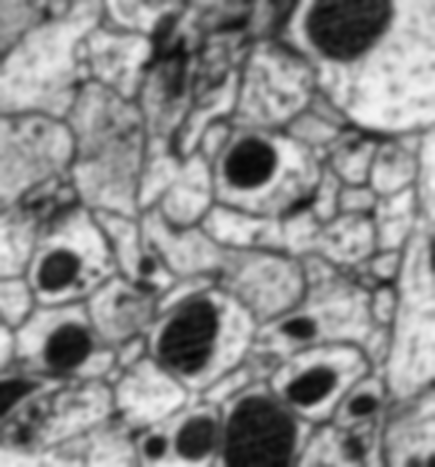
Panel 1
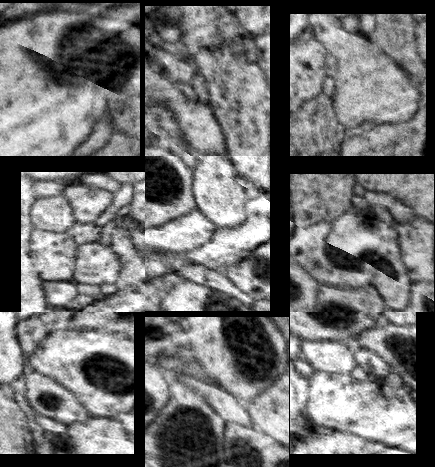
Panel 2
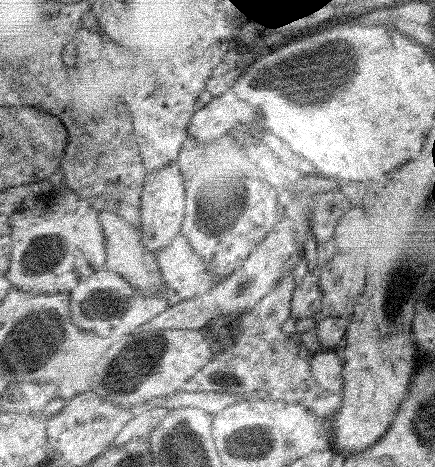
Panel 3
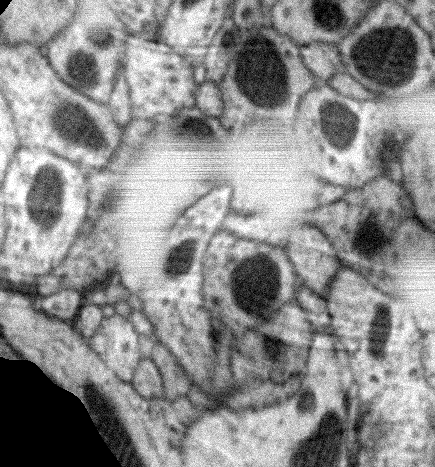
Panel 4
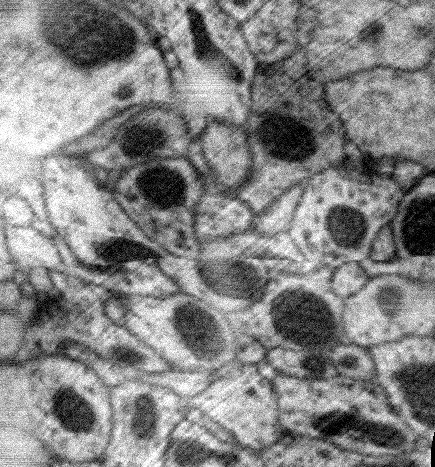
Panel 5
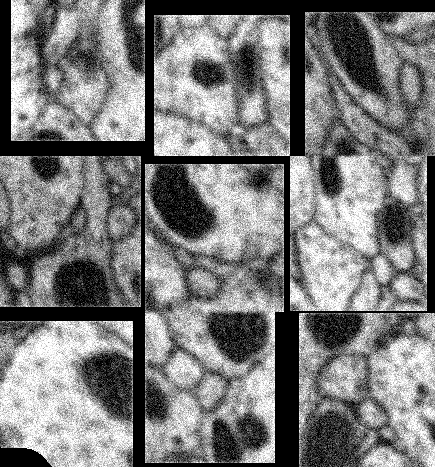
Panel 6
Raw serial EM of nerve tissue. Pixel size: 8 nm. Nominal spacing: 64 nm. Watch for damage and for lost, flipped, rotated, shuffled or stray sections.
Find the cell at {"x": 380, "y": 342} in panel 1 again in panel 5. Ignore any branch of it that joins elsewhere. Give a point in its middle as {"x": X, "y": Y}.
{"x": 81, "y": 318}

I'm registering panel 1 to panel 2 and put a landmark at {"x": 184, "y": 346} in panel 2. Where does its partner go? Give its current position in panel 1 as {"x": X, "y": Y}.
{"x": 258, "y": 338}

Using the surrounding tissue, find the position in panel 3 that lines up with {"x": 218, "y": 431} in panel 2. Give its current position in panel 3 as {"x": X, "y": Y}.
{"x": 156, "y": 445}

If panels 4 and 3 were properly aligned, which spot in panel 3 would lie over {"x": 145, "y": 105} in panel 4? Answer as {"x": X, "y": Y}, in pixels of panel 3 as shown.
{"x": 118, "y": 416}

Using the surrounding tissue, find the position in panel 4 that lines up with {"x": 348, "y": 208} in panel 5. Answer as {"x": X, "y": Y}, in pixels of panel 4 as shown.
{"x": 354, "y": 138}

